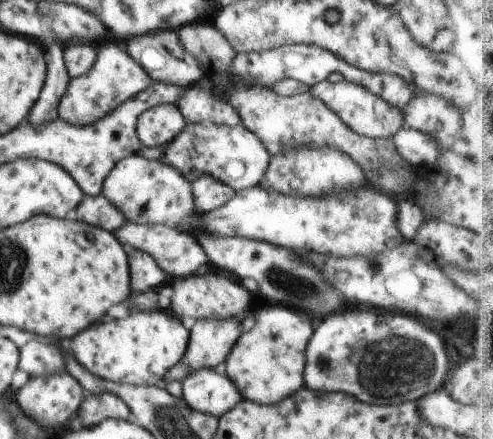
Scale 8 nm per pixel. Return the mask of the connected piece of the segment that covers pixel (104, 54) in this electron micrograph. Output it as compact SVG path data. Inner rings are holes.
M107 41L97 43L97 49L95 65L85 75L70 78L67 91L59 102L58 117L69 125L91 127L95 121L107 117L113 109L147 89L153 82L147 72L129 57L124 44L117 45L115 41Z

